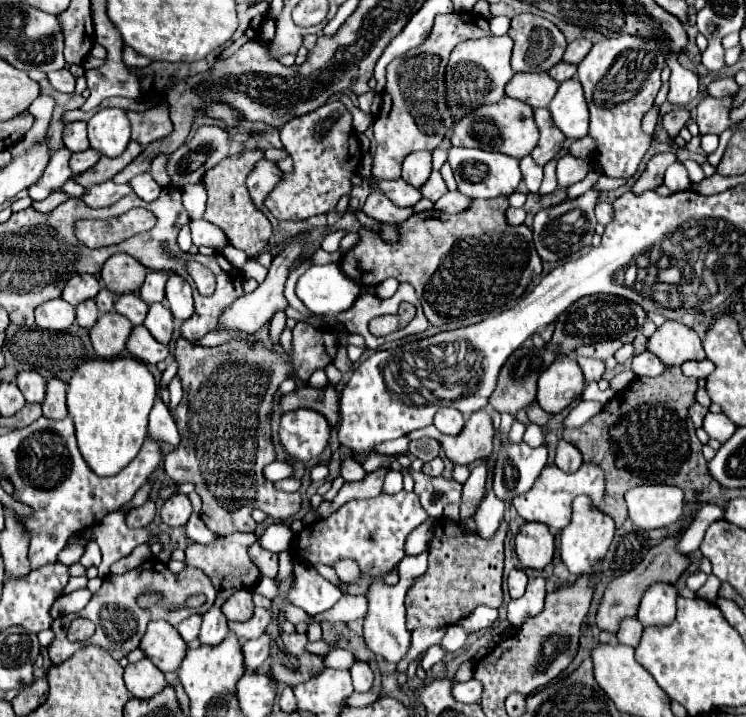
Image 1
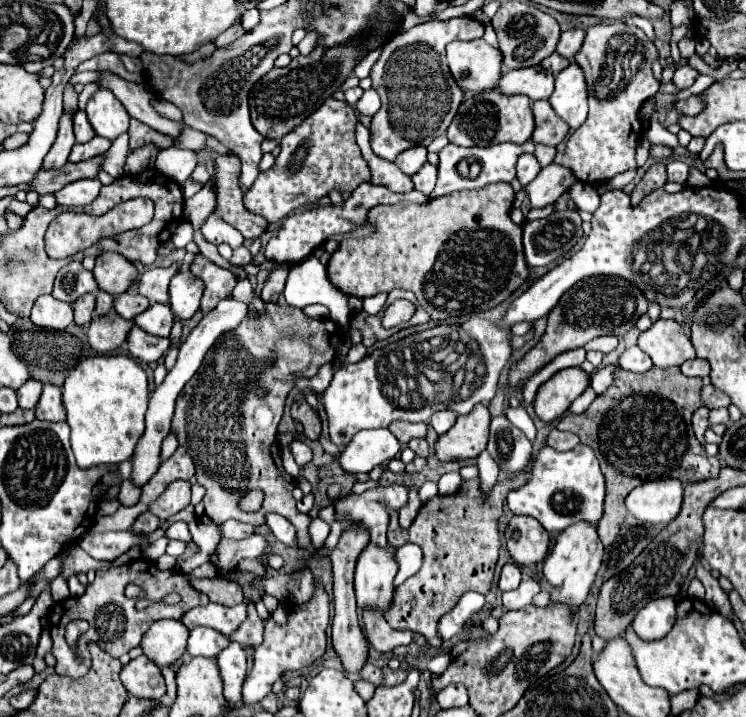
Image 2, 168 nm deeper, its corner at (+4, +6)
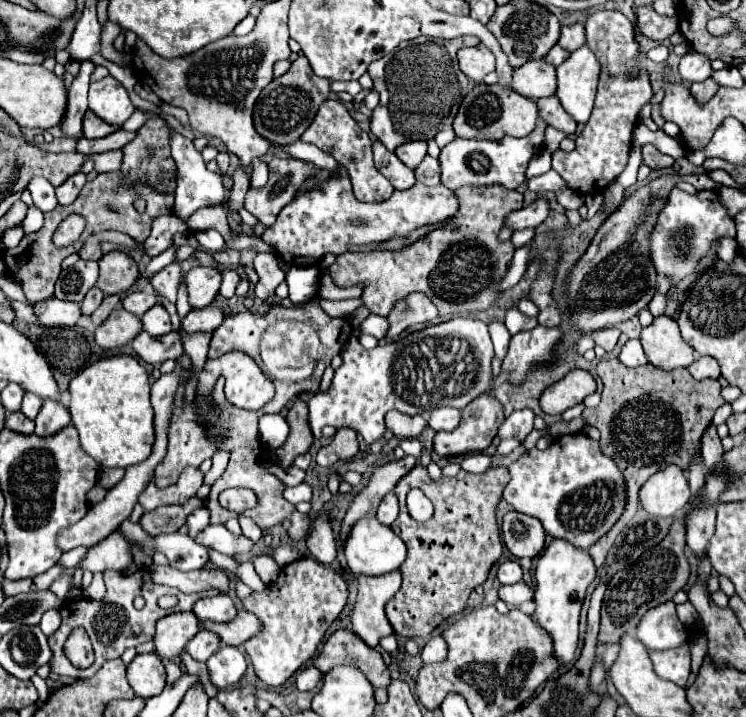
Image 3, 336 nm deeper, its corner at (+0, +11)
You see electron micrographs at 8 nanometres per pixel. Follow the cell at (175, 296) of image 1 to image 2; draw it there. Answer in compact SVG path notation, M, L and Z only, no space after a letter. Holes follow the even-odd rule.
M178 271L170 281L170 307L178 319L190 319L198 307L202 297L202 281L192 277L190 271Z

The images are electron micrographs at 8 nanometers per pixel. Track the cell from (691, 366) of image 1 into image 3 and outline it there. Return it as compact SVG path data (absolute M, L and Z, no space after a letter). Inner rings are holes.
M698 358L690 368L690 374L696 378L696 380L704 380L704 378L718 378L720 376L720 368L718 368L718 362L714 358Z

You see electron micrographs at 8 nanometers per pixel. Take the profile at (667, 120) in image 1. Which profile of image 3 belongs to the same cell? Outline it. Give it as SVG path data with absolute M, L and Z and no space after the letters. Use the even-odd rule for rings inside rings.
M708 78L708 80L704 80L704 82L696 82L696 84L690 84L690 92L694 94L694 98L698 100L698 102L708 102L708 98L712 98L716 92L718 92L718 84L712 80L712 78Z

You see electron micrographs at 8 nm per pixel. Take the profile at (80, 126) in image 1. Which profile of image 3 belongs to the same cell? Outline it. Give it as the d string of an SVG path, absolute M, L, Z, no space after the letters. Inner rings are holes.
M92 110L86 112L86 116L84 116L84 136L86 138L102 138L102 136L108 136L108 134L112 134L116 130L120 130L120 126L104 122Z

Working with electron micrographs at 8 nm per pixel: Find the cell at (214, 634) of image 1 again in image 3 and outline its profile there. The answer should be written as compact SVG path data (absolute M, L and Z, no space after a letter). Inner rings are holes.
M202 630L202 632L198 632L198 634L188 642L186 652L188 652L194 660L206 662L218 648L220 648L220 638L218 638L214 632Z

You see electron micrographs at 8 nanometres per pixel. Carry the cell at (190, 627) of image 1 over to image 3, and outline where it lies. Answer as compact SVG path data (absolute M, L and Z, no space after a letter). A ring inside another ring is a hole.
M226 594L200 598L194 604L194 612L198 618L214 620L214 622L230 622L236 618L236 606L234 606L232 598Z

